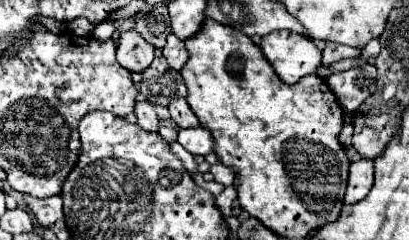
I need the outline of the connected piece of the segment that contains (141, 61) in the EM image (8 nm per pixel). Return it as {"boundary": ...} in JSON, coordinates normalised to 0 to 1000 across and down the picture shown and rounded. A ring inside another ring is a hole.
{"boundary":[[[328,121],[293,138],[289,163],[289,263],[313,288],[313,296],[333,296],[347,304],[347,288],[357,288],[367,271],[367,254],[377,246],[377,188],[367,188],[357,163],[347,163],[347,146]]]}

